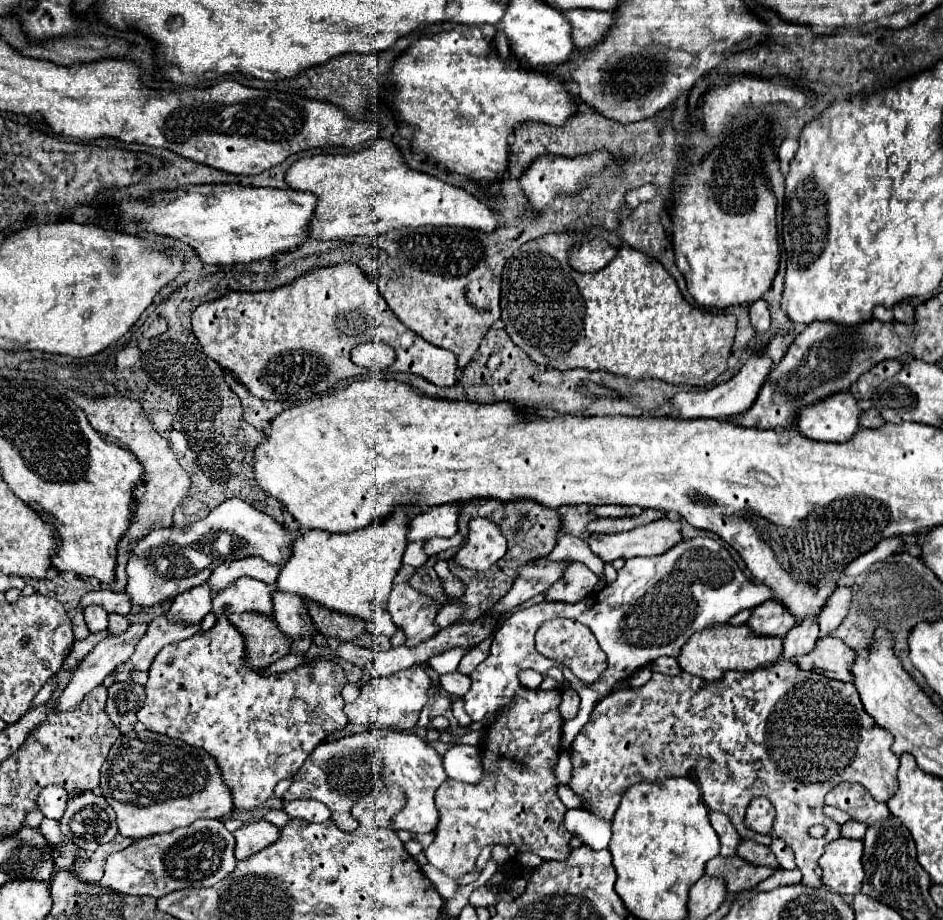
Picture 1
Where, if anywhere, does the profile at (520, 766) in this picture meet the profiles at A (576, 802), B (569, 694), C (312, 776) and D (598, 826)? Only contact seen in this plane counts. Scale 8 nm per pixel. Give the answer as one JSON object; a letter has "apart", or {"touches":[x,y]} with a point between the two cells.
{"A":{"touches":[560,798]},"B":{"touches":[559,705]},"C":{"touches":[436,804]},"D":{"touches":[565,825]}}

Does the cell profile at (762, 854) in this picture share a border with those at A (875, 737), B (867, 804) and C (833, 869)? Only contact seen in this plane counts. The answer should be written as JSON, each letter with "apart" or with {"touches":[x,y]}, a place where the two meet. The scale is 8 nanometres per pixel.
{"A":{"touches":[756,841]},"B":"apart","C":"apart"}

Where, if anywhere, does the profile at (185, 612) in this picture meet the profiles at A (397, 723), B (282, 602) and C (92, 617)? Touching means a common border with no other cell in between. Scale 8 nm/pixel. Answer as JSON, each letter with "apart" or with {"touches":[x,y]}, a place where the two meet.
{"A":"apart","B":"apart","C":"apart"}

